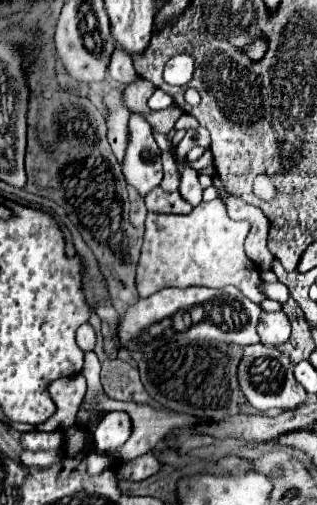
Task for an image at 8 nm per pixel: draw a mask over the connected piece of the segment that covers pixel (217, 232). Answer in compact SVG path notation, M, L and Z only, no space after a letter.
M223 201L199 203L189 215L165 215L147 213L145 219L145 241L137 263L135 287L139 297L149 297L165 287L227 287L233 285L255 303L263 301L265 295L259 291L257 265L245 255L243 241L251 225L247 221L233 221L227 215Z

